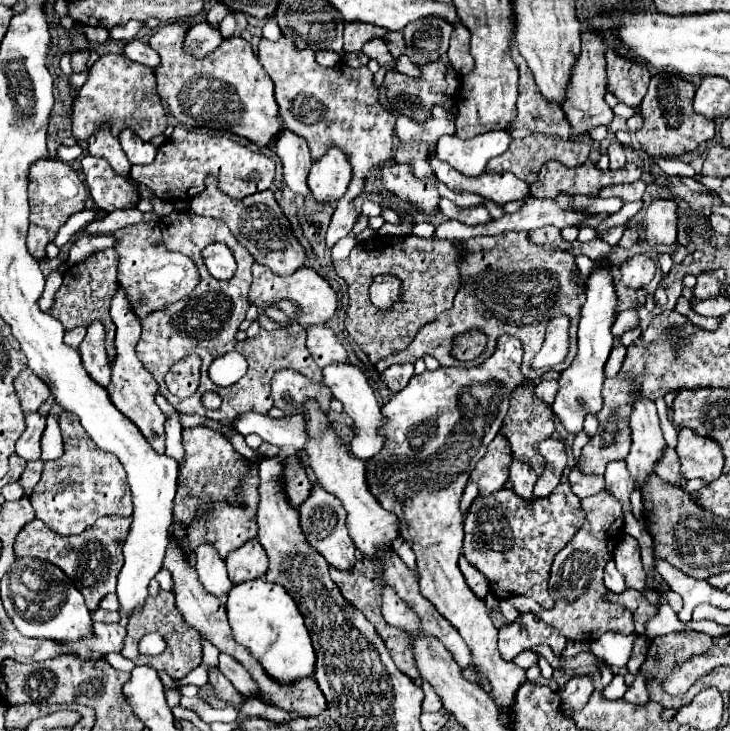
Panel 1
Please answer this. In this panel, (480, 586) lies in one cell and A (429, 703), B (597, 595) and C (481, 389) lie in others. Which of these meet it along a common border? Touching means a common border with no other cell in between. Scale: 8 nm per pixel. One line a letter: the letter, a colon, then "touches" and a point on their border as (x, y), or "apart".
A: apart
B: apart
C: touches (466, 581)

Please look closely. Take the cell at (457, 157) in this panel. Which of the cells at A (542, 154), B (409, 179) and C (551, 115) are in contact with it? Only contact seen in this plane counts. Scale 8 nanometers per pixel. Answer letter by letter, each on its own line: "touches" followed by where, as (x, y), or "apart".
A: touches (497, 156)
B: apart
C: touches (509, 134)

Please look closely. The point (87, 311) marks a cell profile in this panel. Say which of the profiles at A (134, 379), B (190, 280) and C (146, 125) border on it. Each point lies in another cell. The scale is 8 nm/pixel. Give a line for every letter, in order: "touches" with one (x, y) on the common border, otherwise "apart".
A: touches (113, 322)
B: touches (117, 265)
C: apart

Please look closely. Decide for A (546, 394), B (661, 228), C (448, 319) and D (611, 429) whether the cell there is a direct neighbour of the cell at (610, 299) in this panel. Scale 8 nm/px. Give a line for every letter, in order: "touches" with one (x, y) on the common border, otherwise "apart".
A: touches (556, 392)
B: apart
C: touches (581, 306)
D: touches (601, 396)

